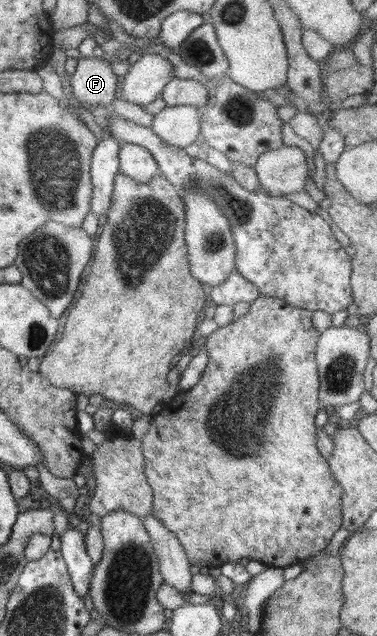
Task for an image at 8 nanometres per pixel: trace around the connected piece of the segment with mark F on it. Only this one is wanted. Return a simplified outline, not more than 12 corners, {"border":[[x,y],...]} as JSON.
{"border":[[80,58],[75,103],[110,108],[116,76],[106,58]]}

